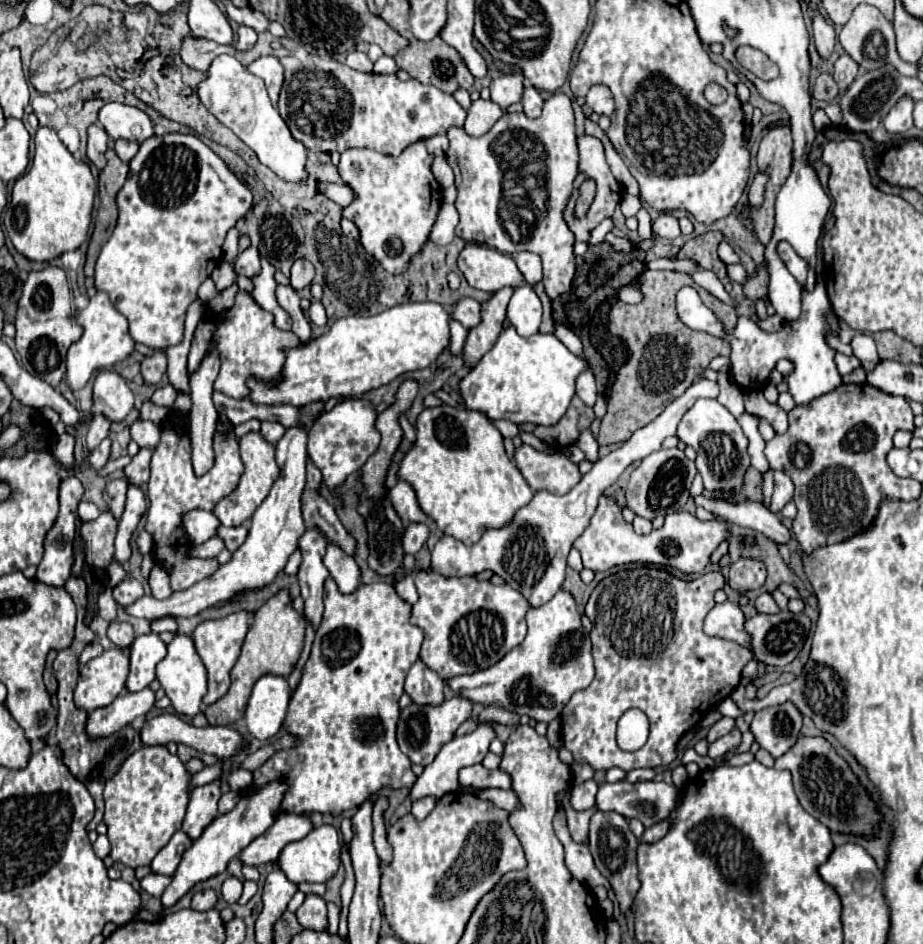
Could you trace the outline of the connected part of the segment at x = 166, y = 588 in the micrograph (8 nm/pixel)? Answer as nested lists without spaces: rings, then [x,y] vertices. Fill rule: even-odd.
[[[154,565],[152,573],[150,573],[150,589],[152,589],[152,595],[156,599],[168,599],[172,595],[172,589],[170,589],[170,581],[168,581],[168,575],[166,571],[160,567],[160,565]]]

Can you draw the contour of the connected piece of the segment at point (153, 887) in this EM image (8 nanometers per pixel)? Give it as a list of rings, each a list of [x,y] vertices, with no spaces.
[[[150,873],[148,877],[144,877],[142,881],[140,881],[140,885],[142,885],[142,889],[146,891],[146,893],[150,893],[152,897],[160,897],[162,895],[162,891],[166,889],[166,885],[170,883],[170,877],[164,877],[164,875],[154,875],[154,873]]]

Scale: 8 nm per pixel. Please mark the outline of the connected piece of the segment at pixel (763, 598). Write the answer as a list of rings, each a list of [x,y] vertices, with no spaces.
[[[762,593],[762,595],[756,599],[756,609],[758,609],[758,613],[778,613],[778,611],[780,611],[770,593]]]

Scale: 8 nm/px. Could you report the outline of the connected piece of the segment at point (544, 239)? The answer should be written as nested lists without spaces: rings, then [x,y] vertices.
[[[554,93],[546,103],[542,117],[528,119],[524,113],[505,113],[496,125],[482,137],[470,137],[462,127],[448,131],[450,149],[446,153],[456,175],[456,209],[460,223],[456,235],[468,243],[482,243],[502,253],[532,251],[542,257],[544,287],[550,299],[566,293],[574,279],[574,233],[564,221],[564,209],[572,195],[572,183],[578,175],[578,147],[576,123],[572,103],[564,93]]]

